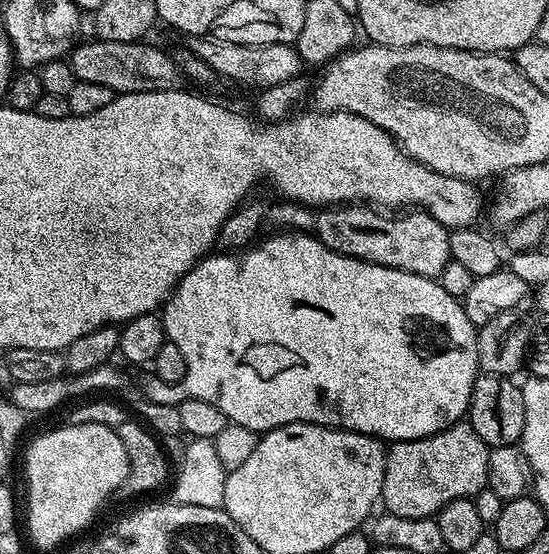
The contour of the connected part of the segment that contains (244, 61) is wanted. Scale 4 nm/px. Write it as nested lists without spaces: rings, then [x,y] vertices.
[[[195,36],[189,49],[209,66],[220,79],[228,78],[239,86],[252,86],[255,92],[271,88],[304,73],[305,63],[298,50],[290,42],[285,44],[237,44],[220,38]]]

